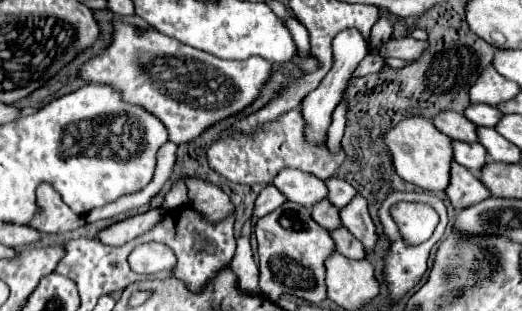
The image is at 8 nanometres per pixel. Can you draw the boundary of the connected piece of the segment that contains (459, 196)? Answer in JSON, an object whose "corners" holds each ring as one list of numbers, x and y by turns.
{"corners":[[454,161,446,195,452,203,452,207,456,211,462,211,466,207,472,207,472,205,488,199,490,191,484,187,484,183,472,171,468,171,466,167,462,167]]}

